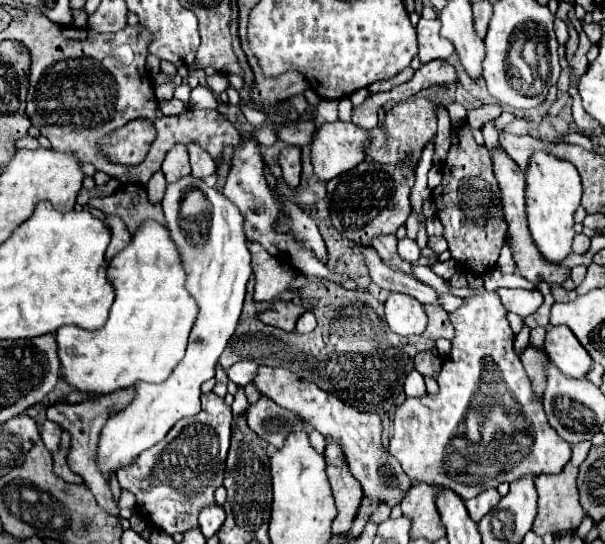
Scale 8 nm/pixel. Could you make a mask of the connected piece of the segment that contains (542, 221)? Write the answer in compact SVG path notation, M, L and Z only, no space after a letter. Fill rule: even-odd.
M534 152L526 170L526 214L528 214L528 226L532 232L532 238L542 252L546 260L552 260L554 264L560 264L572 248L574 238L574 212L580 206L582 196L582 184L578 170L572 166L572 162L562 160L548 152Z

